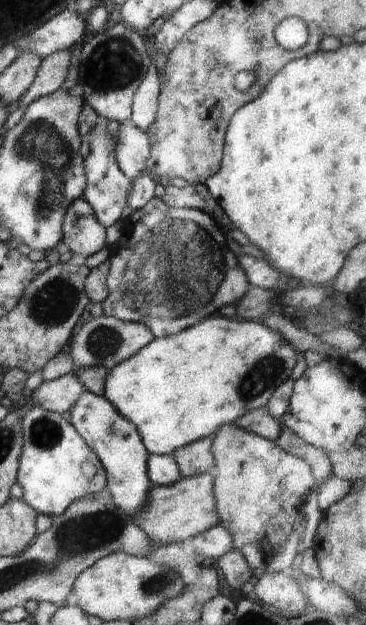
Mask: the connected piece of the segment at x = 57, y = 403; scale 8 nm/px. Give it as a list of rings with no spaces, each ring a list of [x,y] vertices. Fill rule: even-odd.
[[[74,371],[53,380],[44,380],[34,390],[34,403],[49,412],[57,414],[71,411],[79,400],[80,394],[86,390]]]

